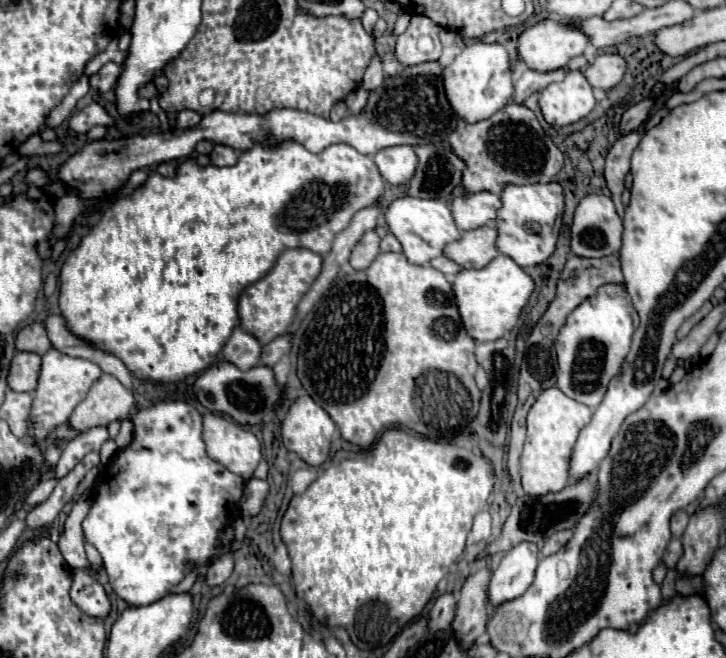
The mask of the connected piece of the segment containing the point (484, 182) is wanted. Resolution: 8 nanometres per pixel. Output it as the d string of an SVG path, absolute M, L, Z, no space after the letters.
M508 102L502 110L498 110L490 118L474 122L474 124L458 120L458 126L450 134L448 142L450 142L452 150L466 162L466 170L462 174L462 186L468 192L482 192L482 190L486 190L486 192L500 194L506 184L536 184L536 182L542 182L544 178L556 176L562 170L562 166L564 166L564 154L550 140L550 136L542 130L542 126L536 120L534 112L530 108L526 108L524 104Z

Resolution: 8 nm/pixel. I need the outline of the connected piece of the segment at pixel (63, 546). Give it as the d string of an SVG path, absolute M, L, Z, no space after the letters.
M92 489L86 490L74 504L74 508L64 524L64 532L52 530L52 538L58 544L64 560L72 568L82 568L82 570L86 570L86 568L90 570L90 562L84 552L84 536L82 536L82 520L90 510L90 492Z

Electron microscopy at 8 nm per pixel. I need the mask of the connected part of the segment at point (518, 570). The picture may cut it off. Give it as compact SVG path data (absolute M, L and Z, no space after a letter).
M520 542L510 548L490 576L488 606L520 598L534 580L536 560L538 546L532 542Z

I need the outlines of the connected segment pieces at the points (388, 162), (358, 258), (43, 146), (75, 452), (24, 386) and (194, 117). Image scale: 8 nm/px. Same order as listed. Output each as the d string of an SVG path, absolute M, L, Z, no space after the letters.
M390 146L374 156L380 174L394 186L406 184L416 170L416 154L412 146Z
M368 230L368 232L362 236L362 240L354 246L352 256L350 256L350 266L352 266L354 270L364 270L364 268L368 268L370 262L372 262L372 260L378 256L378 252L380 252L378 244L380 244L378 234L376 234L374 230Z
M34 134L20 145L18 153L21 156L35 156L45 154L58 154L62 150L62 144L58 140L54 142L45 142L39 134Z
M92 428L92 430L86 430L82 434L78 434L74 440L70 440L66 444L66 448L62 450L62 456L60 456L60 462L56 466L56 478L64 478L88 452L92 450L100 450L100 446L110 440L110 434L108 434L108 428Z
M16 352L8 372L8 386L14 392L34 392L40 374L40 356L34 352Z
M182 110L180 114L178 114L178 120L176 120L176 126L178 128L192 128L192 126L196 126L198 122L200 122L200 114L198 112L194 112L194 110Z

